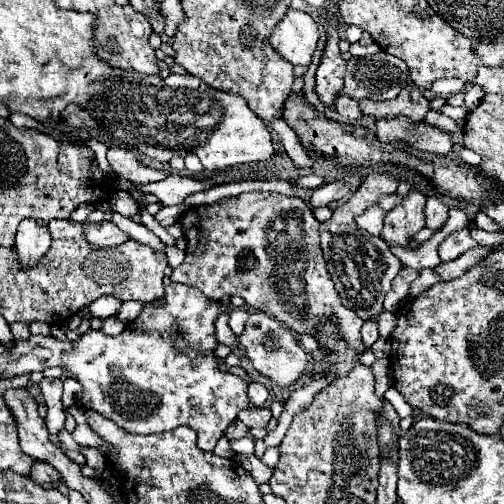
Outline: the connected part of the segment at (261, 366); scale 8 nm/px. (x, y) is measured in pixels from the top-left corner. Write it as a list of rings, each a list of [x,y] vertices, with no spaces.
[[[252,313],[248,317],[242,335],[238,335],[238,343],[240,343],[240,351],[252,361],[254,369],[282,387],[296,383],[300,379],[302,371],[306,371],[308,353],[298,343],[296,333],[292,329],[286,329],[284,323],[272,319],[264,313]]]

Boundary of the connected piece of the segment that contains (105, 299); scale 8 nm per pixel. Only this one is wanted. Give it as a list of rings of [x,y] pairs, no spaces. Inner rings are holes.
[[[102,295],[100,299],[96,299],[90,305],[90,315],[92,317],[110,317],[110,315],[118,313],[120,305],[122,305],[122,299],[114,297],[114,295]]]

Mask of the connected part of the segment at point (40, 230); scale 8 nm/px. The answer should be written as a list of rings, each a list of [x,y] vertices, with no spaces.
[[[24,219],[18,225],[16,249],[24,267],[36,265],[48,249],[48,227],[44,223],[38,223],[36,219]]]

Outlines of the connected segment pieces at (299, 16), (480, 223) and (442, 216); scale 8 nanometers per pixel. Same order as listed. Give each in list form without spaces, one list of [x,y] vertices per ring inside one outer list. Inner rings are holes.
[[[288,9],[284,19],[274,27],[274,31],[270,35],[270,43],[292,65],[310,65],[314,49],[316,49],[316,43],[318,43],[318,25],[306,11]]]
[[[482,211],[477,213],[474,224],[478,229],[484,229],[484,231],[500,231],[500,225],[496,221],[492,221],[488,215],[484,215]]]
[[[428,197],[424,215],[426,215],[426,227],[440,229],[444,225],[444,221],[448,219],[448,207],[442,203],[439,197]]]

